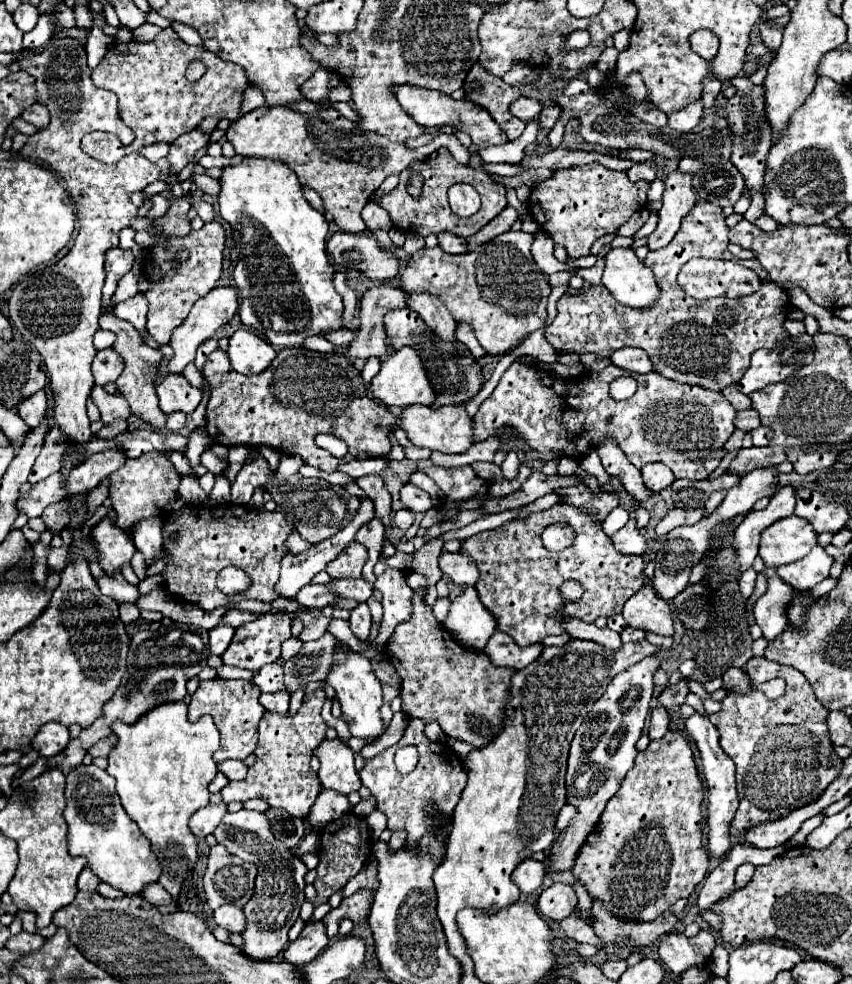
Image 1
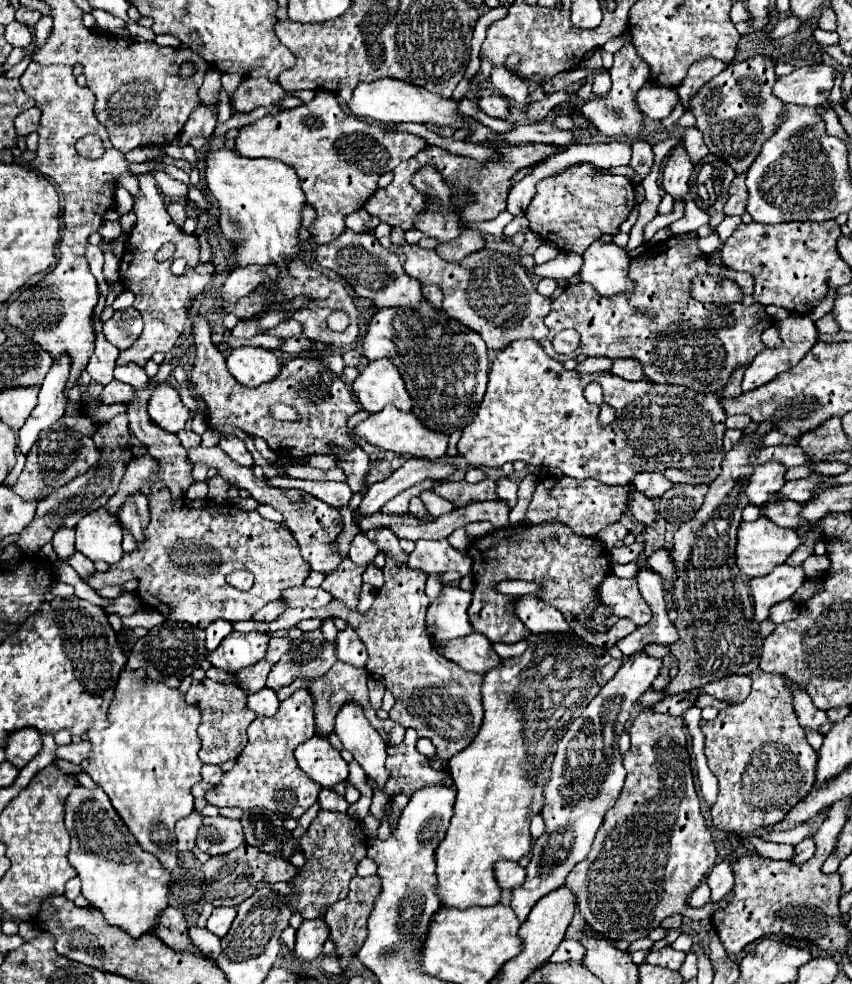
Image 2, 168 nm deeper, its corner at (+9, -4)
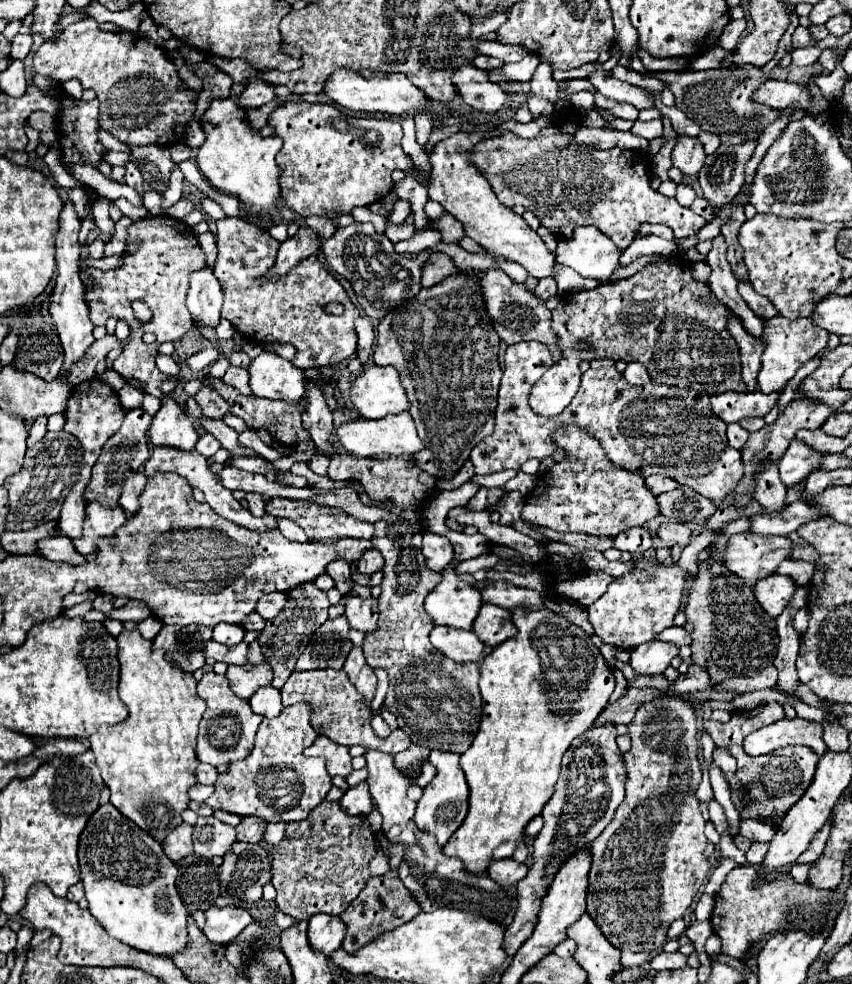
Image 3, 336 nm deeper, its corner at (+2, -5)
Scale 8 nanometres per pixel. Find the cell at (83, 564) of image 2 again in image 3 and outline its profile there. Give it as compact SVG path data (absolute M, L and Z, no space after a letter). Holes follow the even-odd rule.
M63 534L55 536L45 536L37 542L37 554L51 562L71 562L71 564L81 564L85 558L73 548L71 538Z

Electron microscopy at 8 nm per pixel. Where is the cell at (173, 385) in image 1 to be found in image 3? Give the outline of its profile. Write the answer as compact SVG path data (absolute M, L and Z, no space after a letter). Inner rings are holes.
M163 396L161 410L153 416L149 428L149 440L153 446L169 446L187 452L195 448L199 434L193 428L193 418L189 418L173 398Z

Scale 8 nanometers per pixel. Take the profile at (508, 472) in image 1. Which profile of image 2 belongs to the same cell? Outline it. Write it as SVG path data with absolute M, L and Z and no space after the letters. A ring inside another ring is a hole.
M502 477L496 481L496 495L504 501L510 503L510 507L514 507L516 503L516 491L518 491L518 483L510 477Z

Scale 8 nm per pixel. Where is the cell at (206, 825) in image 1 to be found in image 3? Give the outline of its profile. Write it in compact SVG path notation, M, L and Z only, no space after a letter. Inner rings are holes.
M181 824L179 828L175 828L165 840L163 840L163 850L165 854L177 862L181 858L185 858L187 854L193 852L193 842L191 842L191 832L193 828L189 824Z

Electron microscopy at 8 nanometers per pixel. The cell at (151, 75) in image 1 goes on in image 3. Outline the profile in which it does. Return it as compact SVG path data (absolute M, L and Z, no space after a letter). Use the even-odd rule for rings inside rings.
M85 18L77 24L71 24L63 30L63 36L55 42L45 42L39 52L33 56L33 68L37 74L49 76L65 84L71 78L77 78L83 86L83 90L95 90L97 100L101 106L99 112L99 126L113 134L121 142L133 142L135 146L143 144L157 144L157 146L171 146L185 134L185 128L195 114L195 102L193 92L185 90L179 92L179 74L171 60L167 60L167 54L159 48L147 42L145 38L129 32L101 32L93 18Z

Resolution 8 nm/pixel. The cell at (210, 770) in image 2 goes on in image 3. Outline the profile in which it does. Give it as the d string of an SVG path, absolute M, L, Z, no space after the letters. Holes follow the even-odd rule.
M199 764L195 770L195 776L197 776L199 784L213 784L217 780L219 772L217 772L217 768L213 768L209 764Z

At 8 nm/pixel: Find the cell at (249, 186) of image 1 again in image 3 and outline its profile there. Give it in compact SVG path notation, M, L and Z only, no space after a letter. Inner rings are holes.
M233 96L225 100L213 100L201 118L201 128L205 132L205 142L197 150L197 166L201 174L221 192L237 196L247 212L259 220L265 220L275 202L281 198L279 186L279 166L275 154L281 150L279 136L261 136L259 130L251 128L245 112L239 108Z

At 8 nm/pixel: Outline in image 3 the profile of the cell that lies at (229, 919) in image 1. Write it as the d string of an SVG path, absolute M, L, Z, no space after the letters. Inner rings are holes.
M211 906L209 910L205 910L205 926L203 926L203 934L215 942L215 944L229 944L243 928L247 928L253 922L253 916L237 906Z

